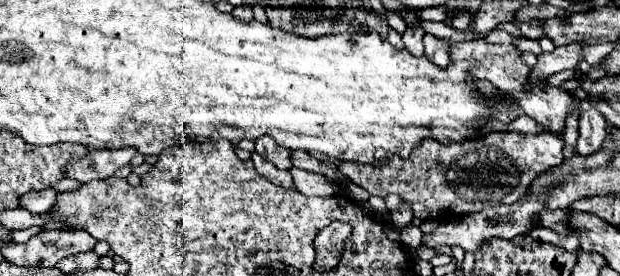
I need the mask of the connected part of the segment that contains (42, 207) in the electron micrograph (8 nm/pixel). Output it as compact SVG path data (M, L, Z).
M46 188L42 192L30 192L30 194L22 196L22 206L20 208L26 208L30 212L48 214L56 204L56 196L58 196L58 192L54 188Z

